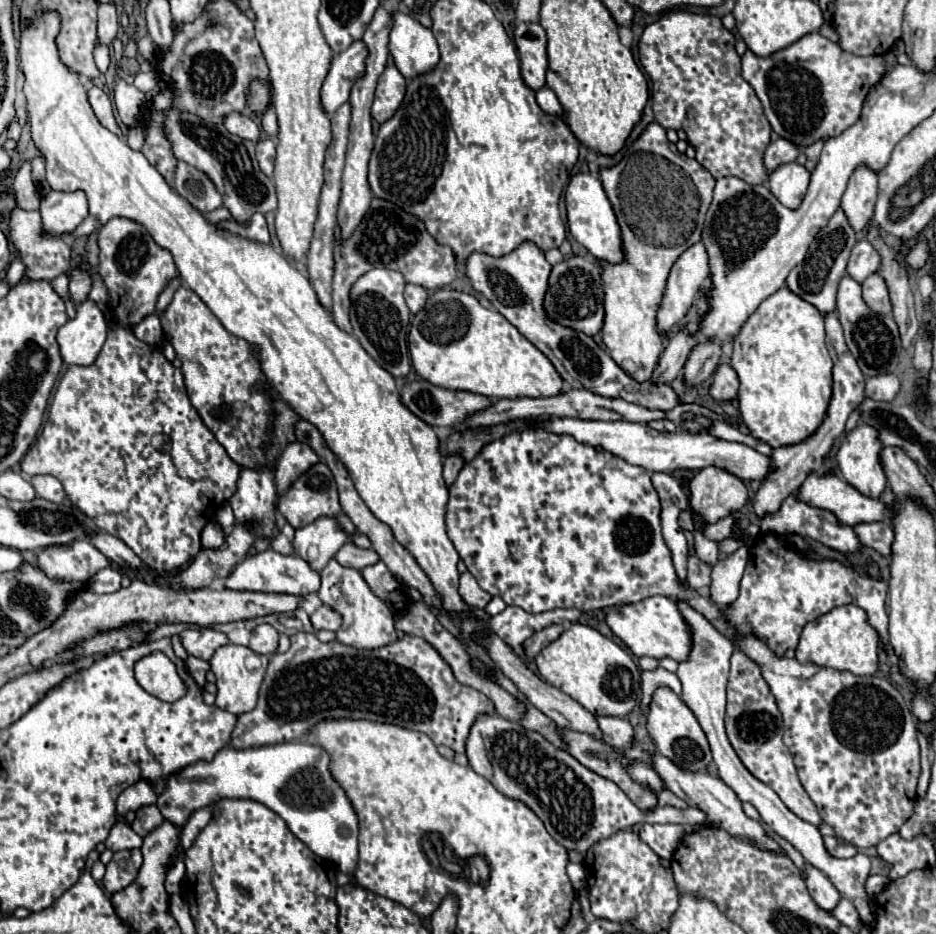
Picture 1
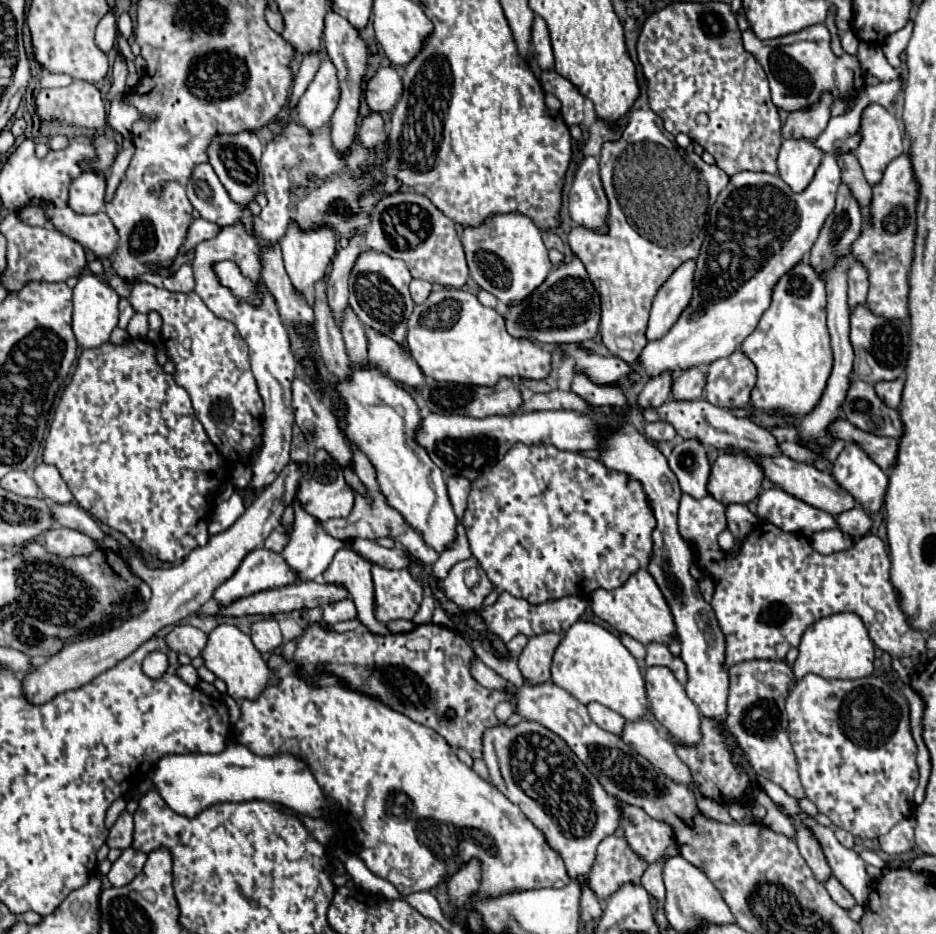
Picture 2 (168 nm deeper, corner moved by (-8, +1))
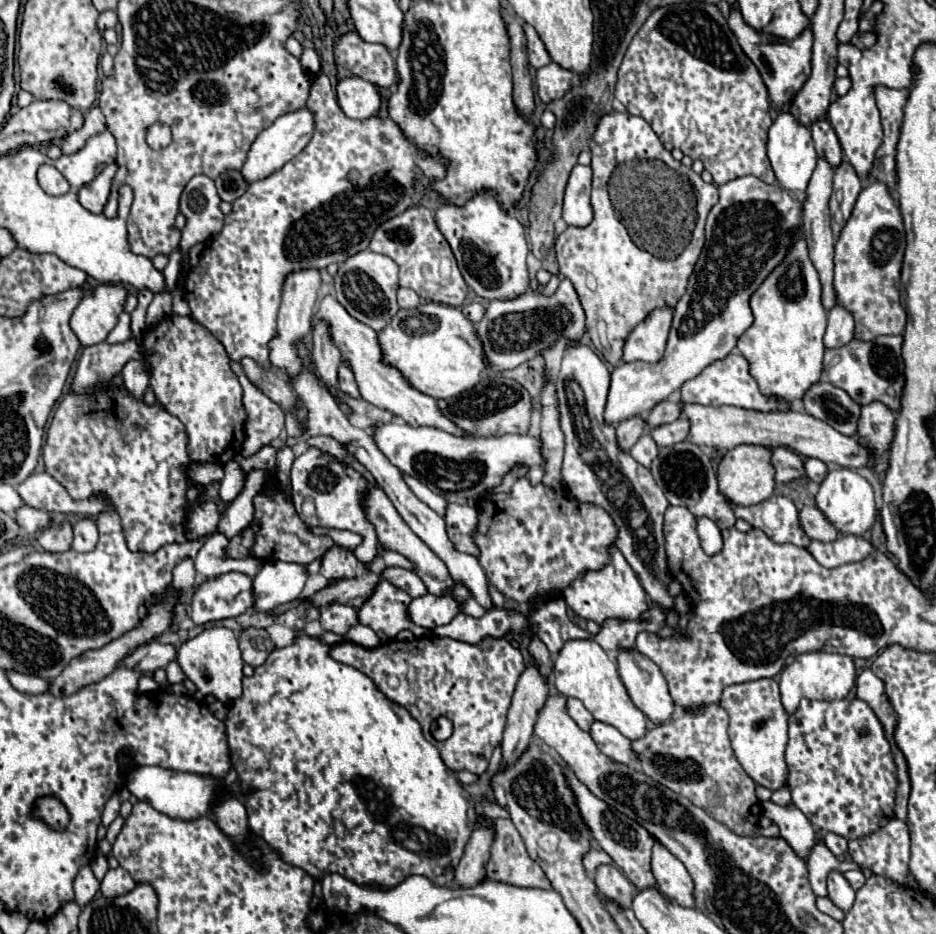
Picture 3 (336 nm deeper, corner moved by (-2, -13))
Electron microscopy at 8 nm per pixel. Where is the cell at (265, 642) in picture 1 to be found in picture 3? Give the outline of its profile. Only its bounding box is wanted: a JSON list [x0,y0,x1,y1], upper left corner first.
[239,628,275,668]

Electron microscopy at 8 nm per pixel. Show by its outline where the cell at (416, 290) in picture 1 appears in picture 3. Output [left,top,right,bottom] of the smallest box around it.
[397,288,419,308]

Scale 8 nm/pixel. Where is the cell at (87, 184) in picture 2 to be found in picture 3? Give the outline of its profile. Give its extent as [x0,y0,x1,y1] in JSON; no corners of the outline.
[79,164,117,212]

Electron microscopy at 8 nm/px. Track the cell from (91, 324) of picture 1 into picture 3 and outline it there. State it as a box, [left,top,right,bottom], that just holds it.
[71,284,129,346]

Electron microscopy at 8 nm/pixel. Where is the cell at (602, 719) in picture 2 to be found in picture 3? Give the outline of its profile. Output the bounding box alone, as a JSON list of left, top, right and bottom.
[567,698,593,732]

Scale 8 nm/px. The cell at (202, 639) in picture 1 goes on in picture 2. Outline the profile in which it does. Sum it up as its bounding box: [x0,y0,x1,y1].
[165,626,209,658]

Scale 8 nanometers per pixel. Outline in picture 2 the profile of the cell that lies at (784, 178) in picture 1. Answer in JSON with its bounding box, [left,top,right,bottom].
[777,140,823,192]

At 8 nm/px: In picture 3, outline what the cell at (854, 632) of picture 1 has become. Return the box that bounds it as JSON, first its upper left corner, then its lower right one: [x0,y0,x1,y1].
[779,652,855,714]

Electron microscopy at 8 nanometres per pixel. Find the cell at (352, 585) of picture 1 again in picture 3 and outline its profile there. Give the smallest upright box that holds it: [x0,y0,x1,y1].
[321,546,359,580]

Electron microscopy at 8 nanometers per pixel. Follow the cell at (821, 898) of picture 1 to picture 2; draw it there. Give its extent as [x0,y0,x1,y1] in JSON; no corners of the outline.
[797,824,831,884]

